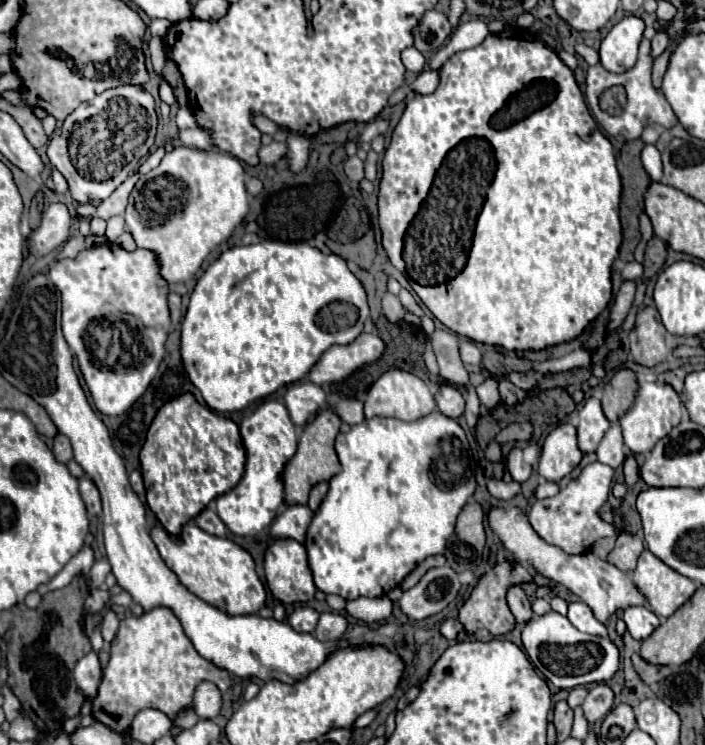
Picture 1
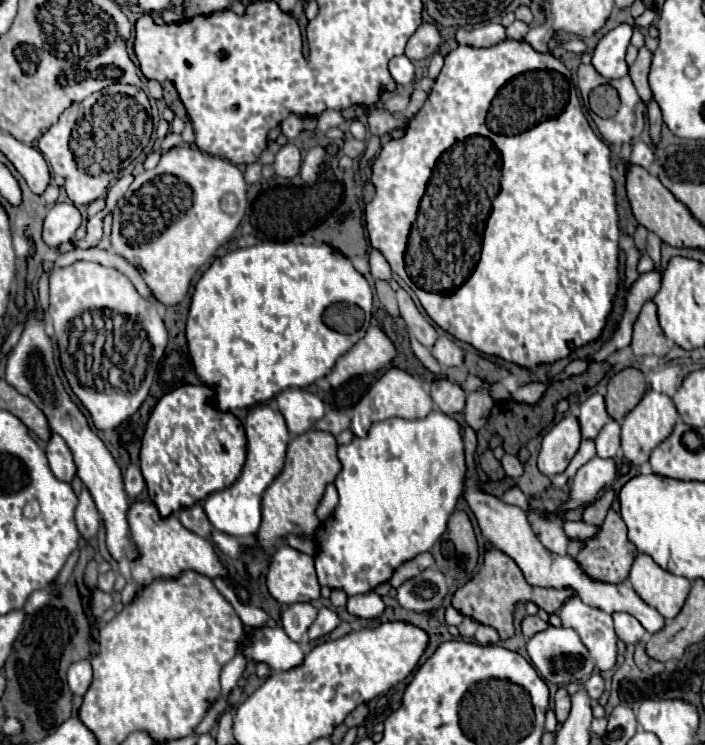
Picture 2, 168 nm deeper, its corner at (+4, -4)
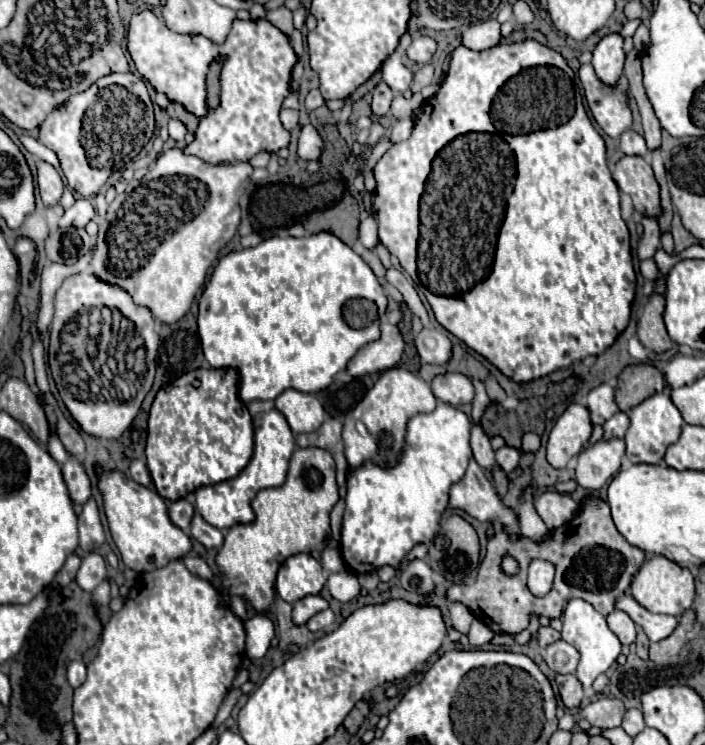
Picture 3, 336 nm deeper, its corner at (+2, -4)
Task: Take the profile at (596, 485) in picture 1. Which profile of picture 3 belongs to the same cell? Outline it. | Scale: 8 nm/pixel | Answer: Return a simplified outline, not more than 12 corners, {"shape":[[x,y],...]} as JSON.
{"shape":[[599,440],[579,452],[577,484],[599,490],[621,468],[625,442]]}

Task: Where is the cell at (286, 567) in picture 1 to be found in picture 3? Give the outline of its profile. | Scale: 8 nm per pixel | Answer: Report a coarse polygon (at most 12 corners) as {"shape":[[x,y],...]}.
{"shape":[[295,554],[279,568],[277,594],[297,602],[319,594],[323,566]]}

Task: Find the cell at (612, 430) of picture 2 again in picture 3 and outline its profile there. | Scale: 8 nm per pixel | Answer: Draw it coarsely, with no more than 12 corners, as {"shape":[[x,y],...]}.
{"shape":[[617,412],[603,424],[605,440],[623,438],[629,416]]}

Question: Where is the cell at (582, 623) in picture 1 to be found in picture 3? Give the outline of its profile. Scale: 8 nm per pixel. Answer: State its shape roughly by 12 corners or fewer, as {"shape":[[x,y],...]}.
{"shape":[[585,600],[561,614],[563,640],[581,654],[577,678],[589,692],[621,654],[605,616]]}

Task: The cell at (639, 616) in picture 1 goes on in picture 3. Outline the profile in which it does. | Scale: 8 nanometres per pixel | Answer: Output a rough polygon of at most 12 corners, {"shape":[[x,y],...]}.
{"shape":[[613,610],[607,616],[609,628],[621,644],[635,642],[635,624],[621,612]]}

